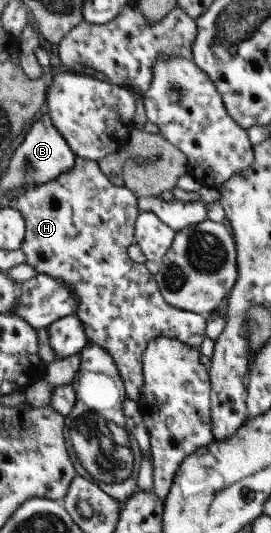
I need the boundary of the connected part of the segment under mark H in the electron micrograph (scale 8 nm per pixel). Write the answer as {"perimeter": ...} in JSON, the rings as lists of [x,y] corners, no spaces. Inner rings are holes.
{"perimeter":[[[77,158],[77,162],[75,162],[74,167],[70,171],[57,175],[54,179],[48,180],[47,182],[26,188],[26,191],[21,192],[16,200],[18,202],[17,209],[25,221],[25,238],[22,240],[20,247],[20,251],[25,255],[24,263],[32,266],[38,274],[55,278],[55,281],[67,285],[67,287],[77,295],[77,299],[79,299],[77,307],[79,308],[75,310],[74,314],[75,317],[77,317],[76,319],[81,323],[81,328],[83,328],[83,333],[85,333],[85,339],[87,339],[87,345],[95,345],[95,347],[105,349],[105,353],[111,356],[115,368],[121,377],[124,386],[124,396],[135,401],[142,393],[143,375],[141,359],[147,343],[157,337],[167,337],[169,339],[178,339],[183,342],[183,345],[187,345],[187,347],[199,349],[199,345],[201,345],[203,339],[205,339],[205,320],[202,316],[194,314],[193,312],[177,310],[177,308],[171,308],[169,304],[166,304],[158,292],[154,275],[147,271],[145,265],[137,264],[134,260],[131,260],[128,255],[128,246],[134,242],[134,222],[136,216],[140,213],[137,199],[127,187],[111,184],[107,180],[107,177],[99,170],[96,161]]]}

